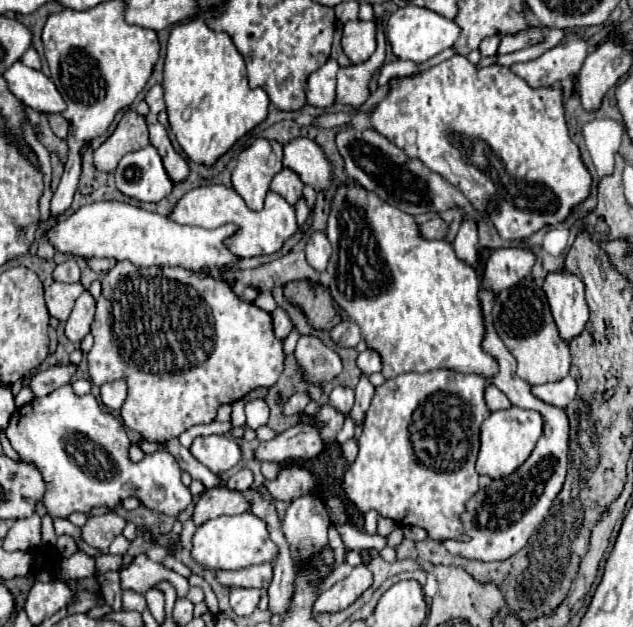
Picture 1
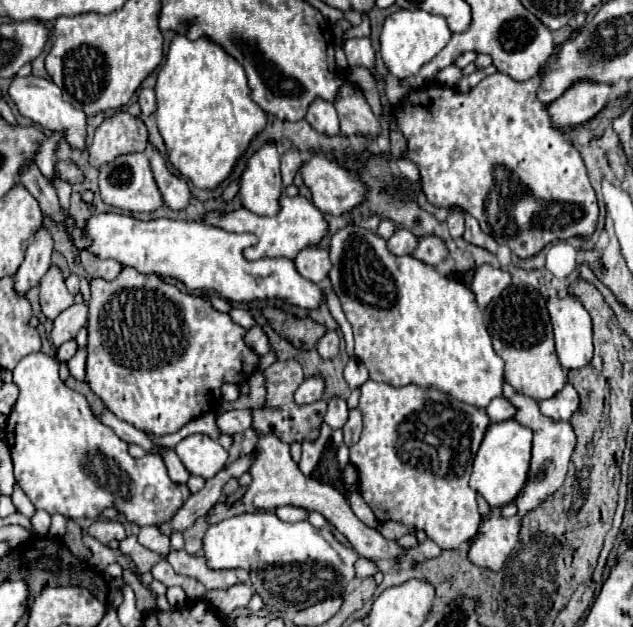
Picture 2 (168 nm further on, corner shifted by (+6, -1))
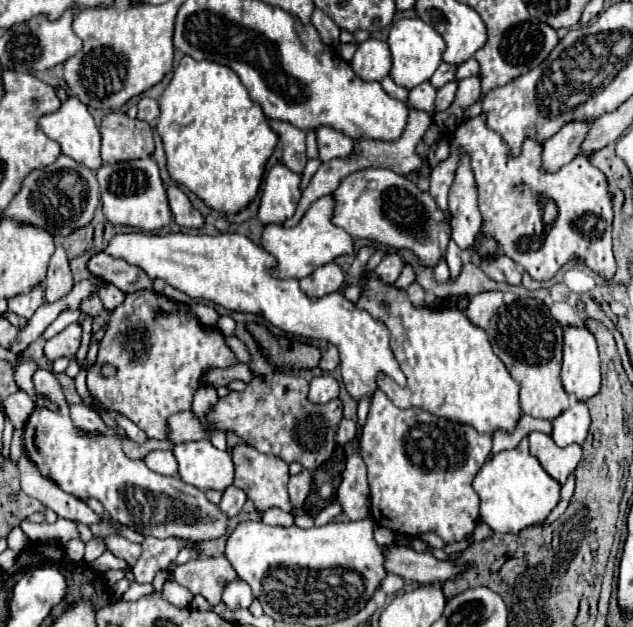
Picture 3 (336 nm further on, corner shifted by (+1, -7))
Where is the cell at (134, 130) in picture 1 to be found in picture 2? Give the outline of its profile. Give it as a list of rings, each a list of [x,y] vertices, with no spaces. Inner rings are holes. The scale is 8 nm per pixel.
[[[122,111],[106,119],[94,133],[92,145],[88,147],[90,165],[102,167],[114,161],[118,155],[144,151],[148,145],[148,131],[142,119]]]

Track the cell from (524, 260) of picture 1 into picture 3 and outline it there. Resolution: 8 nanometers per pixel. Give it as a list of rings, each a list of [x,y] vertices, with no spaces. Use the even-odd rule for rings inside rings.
[[[487,291],[487,293],[471,297],[471,301],[469,301],[467,309],[465,309],[465,315],[469,317],[469,321],[473,325],[477,325],[481,329],[487,329],[491,317],[495,315],[495,311],[499,309],[501,303],[503,303],[503,293]]]

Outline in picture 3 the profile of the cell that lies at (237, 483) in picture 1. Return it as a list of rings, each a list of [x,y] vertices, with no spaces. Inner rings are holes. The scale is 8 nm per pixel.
[[[227,487],[227,489],[223,491],[223,499],[221,499],[221,503],[219,503],[219,509],[221,509],[223,513],[227,513],[229,517],[235,517],[235,515],[241,513],[245,501],[247,501],[247,497],[245,497],[245,493],[243,493],[241,489],[237,489],[237,487]]]

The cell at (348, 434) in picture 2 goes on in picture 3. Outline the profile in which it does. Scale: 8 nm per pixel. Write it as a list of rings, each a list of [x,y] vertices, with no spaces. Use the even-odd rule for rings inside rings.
[[[353,453],[347,457],[347,467],[343,471],[343,481],[337,489],[337,503],[343,509],[343,515],[349,521],[359,521],[369,517],[369,485],[367,485],[367,471],[365,471],[365,463],[361,463],[361,455]]]

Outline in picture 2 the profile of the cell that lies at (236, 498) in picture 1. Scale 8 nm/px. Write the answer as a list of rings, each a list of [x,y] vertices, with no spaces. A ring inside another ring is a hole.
[[[262,435],[258,445],[256,445],[256,453],[258,453],[256,461],[250,467],[252,483],[246,489],[246,493],[234,503],[226,503],[226,501],[216,503],[206,515],[208,523],[218,523],[218,521],[222,521],[226,517],[252,513],[252,511],[260,511],[260,509],[262,511],[270,511],[270,509],[276,509],[276,507],[282,507],[282,505],[294,505],[294,507],[304,507],[308,511],[322,513],[342,535],[348,537],[348,541],[360,553],[360,557],[366,557],[370,561],[378,561],[378,559],[394,561],[402,553],[402,547],[398,547],[396,541],[388,541],[376,529],[364,525],[354,515],[354,511],[350,509],[346,497],[340,491],[336,491],[332,485],[324,485],[324,483],[320,483],[320,481],[316,481],[312,477],[306,477],[298,469],[298,465],[292,461],[288,445],[284,441],[280,441],[274,435]]]

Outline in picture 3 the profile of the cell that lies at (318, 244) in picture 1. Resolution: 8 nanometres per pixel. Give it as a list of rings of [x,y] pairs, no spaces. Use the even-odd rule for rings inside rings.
[[[327,263],[325,267],[313,271],[313,275],[301,279],[301,291],[311,299],[321,299],[323,295],[337,291],[343,281],[345,273],[335,263]]]

